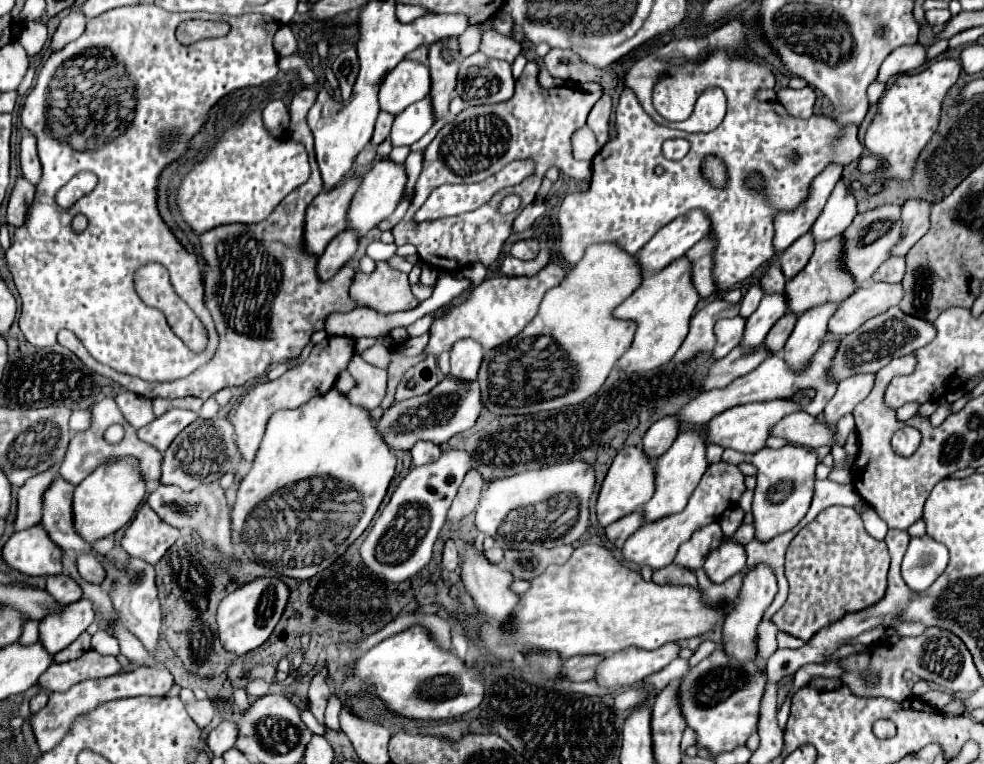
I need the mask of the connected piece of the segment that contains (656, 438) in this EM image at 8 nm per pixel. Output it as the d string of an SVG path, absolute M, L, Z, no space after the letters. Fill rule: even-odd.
M669 417L655 421L655 425L649 427L649 431L643 437L645 455L651 461L657 461L673 445L677 435L679 435L679 429L677 429L677 425L673 425L673 421L669 421Z

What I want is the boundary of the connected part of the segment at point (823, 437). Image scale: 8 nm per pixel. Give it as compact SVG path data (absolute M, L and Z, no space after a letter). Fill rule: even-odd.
M801 411L783 417L777 425L773 425L769 435L783 437L791 445L801 445L813 451L821 445L835 445L835 431L831 431L829 425L819 423L815 417L809 417Z

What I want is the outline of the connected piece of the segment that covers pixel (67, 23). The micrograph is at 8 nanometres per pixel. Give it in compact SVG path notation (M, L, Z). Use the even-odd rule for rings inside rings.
M73 11L73 13L69 13L67 17L63 17L61 23L59 23L59 29L57 29L55 35L53 35L51 49L57 51L57 49L61 49L63 45L67 45L69 41L77 39L77 37L85 31L85 25L87 25L87 17L85 17L81 11Z

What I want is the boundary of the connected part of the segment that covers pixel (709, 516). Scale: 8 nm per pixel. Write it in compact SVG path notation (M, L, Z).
M719 461L715 465L709 465L703 479L699 481L697 489L693 491L687 507L681 511L681 513L675 513L675 515L669 515L669 517L663 517L659 521L653 521L653 523L643 523L623 545L621 553L623 553L623 561L629 561L629 563L635 563L639 567L651 567L653 571L655 569L661 569L665 565L671 565L675 555L677 555L677 549L681 543L689 541L689 537L709 525L709 523L715 523L717 517L721 517L725 513L725 509L729 507L735 507L739 503L739 497L743 495L745 491L745 483L743 483L743 473L735 467L735 465L725 465L725 461Z

